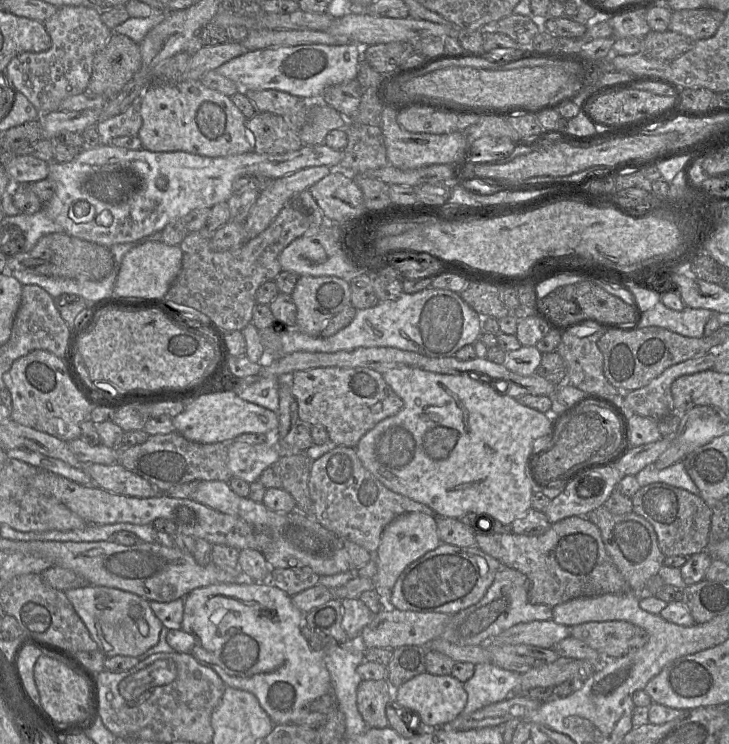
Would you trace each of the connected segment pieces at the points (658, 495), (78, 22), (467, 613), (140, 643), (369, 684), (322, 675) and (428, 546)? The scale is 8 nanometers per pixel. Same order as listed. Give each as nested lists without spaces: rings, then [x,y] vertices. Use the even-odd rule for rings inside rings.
[[[651,483],[641,487],[631,499],[632,511],[653,526],[659,548],[666,557],[689,557],[706,551],[709,543],[712,510],[700,495],[665,483]]]
[[[88,6],[57,7],[53,16],[42,22],[51,38],[51,47],[43,52],[23,52],[9,62],[5,74],[40,114],[60,110],[60,103],[86,91],[96,54],[105,46],[112,31],[100,18],[100,10]]]
[[[501,566],[483,598],[476,604],[451,615],[439,638],[459,646],[485,645],[516,624],[552,619],[553,607],[530,603],[528,589],[529,580],[524,574],[513,568]]]
[[[94,585],[68,589],[64,593],[105,657],[138,657],[158,643],[163,624],[152,611],[148,600],[120,589]]]
[[[387,679],[362,680],[357,688],[357,708],[370,728],[386,728],[386,707],[393,700],[393,689]]]
[[[246,579],[243,583],[212,584],[192,590],[184,597],[181,630],[195,639],[190,652],[200,664],[211,668],[227,687],[253,694],[274,725],[290,724],[298,713],[317,698],[332,693],[324,653],[313,650],[302,636],[302,613],[283,590]]]
[[[411,512],[396,517],[385,527],[381,535],[377,549],[378,571],[372,578],[374,580],[374,588],[381,591],[388,598],[404,569],[427,552],[436,549],[440,543],[435,516],[422,512]]]

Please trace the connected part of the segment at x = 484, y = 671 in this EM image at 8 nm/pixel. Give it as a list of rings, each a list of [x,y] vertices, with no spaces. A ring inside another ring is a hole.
[[[492,663],[476,664],[473,676],[463,683],[467,702],[460,715],[469,715],[485,706],[507,699],[517,689],[521,675]]]

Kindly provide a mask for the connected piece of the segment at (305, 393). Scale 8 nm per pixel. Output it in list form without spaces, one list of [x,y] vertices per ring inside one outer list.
[[[319,367],[296,371],[289,376],[291,392],[298,404],[301,423],[323,426],[329,441],[336,446],[356,447],[360,439],[380,421],[396,414],[403,407],[403,400],[386,383],[383,375],[364,367]]]

